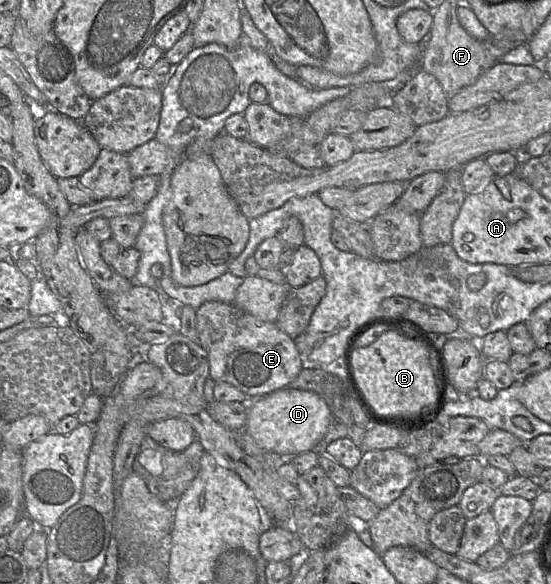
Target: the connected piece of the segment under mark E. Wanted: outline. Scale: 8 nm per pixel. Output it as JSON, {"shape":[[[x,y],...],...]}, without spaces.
{"shape":[[[208,301],[196,309],[199,345],[207,352],[209,377],[227,382],[249,398],[258,398],[287,387],[303,369],[294,339],[276,324],[247,313],[234,303]]]}

